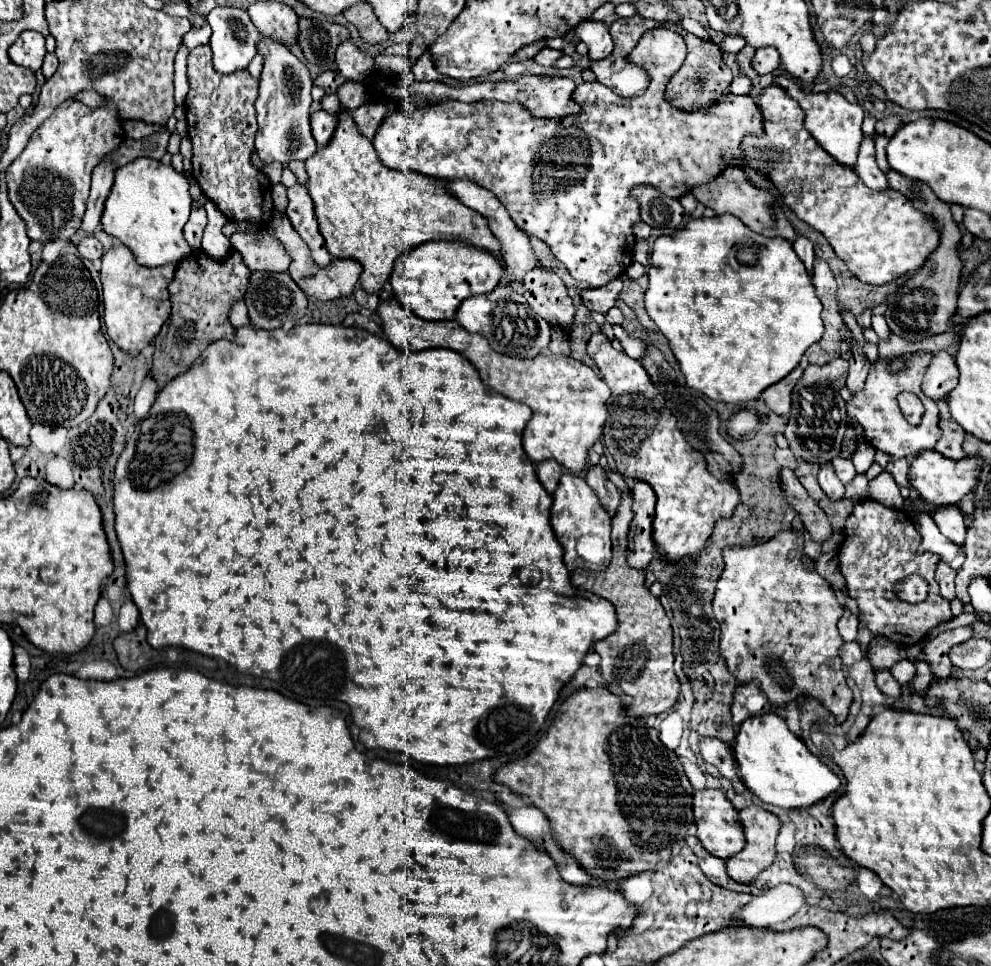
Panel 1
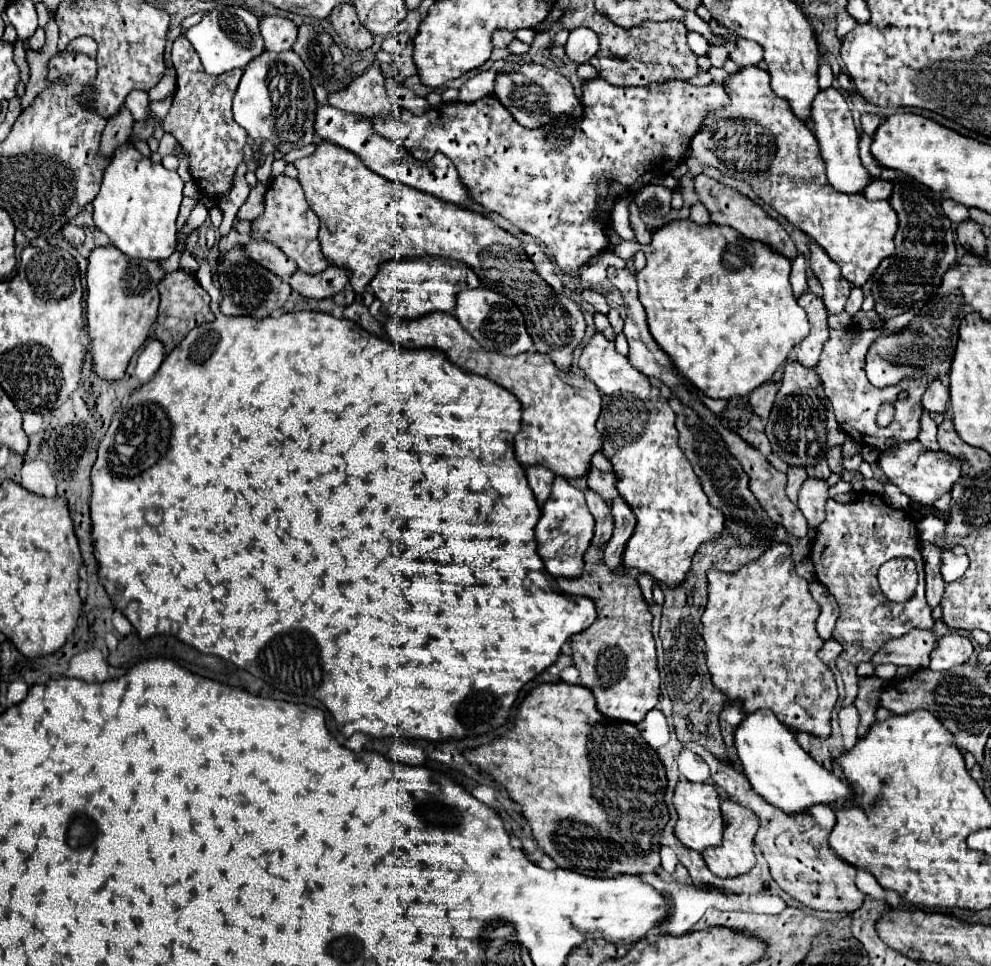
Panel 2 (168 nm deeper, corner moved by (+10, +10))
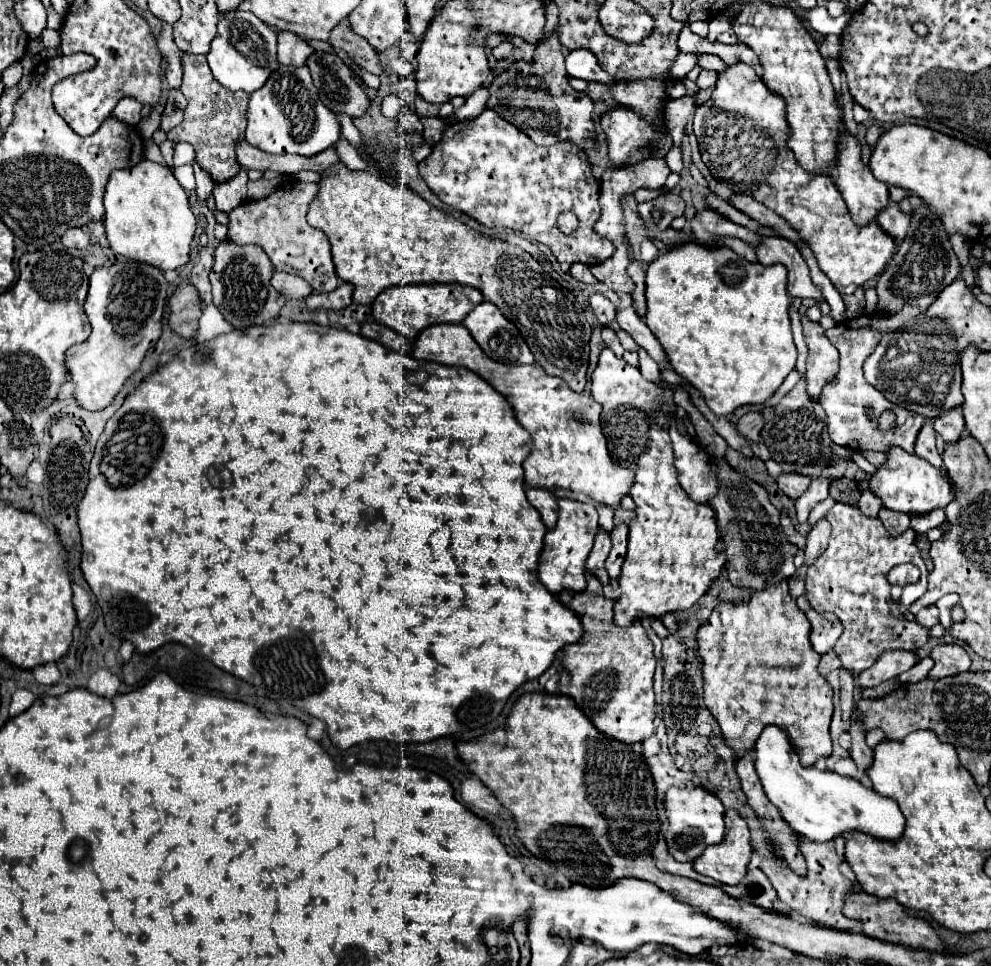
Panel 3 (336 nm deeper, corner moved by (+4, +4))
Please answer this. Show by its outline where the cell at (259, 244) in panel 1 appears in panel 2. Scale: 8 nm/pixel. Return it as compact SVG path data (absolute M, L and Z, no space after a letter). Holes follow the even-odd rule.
M251 240L249 244L245 244L245 252L255 262L259 262L261 266L265 266L269 272L277 274L283 280L287 280L291 274L295 274L299 270L299 266L291 258L287 258L277 246L273 246L271 242Z

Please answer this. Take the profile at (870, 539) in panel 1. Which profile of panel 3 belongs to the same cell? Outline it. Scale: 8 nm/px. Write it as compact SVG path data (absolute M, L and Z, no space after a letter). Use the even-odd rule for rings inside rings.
M835 504L825 518L831 522L831 538L827 550L811 564L805 588L811 608L817 612L835 612L843 622L843 634L837 640L835 652L839 654L843 668L853 676L867 670L883 650L917 650L929 640L929 628L915 620L907 620L899 610L893 610L889 594L887 572L903 562L915 564L923 574L918 582L903 587L900 603L908 608L923 596L928 588L929 571L915 546L915 530L909 528L901 536L889 536L879 518L865 516L857 506Z

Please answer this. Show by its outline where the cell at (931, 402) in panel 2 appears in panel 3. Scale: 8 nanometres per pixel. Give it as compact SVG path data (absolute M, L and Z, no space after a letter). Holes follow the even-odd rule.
M961 406L955 408L947 408L941 416L933 418L933 428L937 434L941 434L945 438L945 442L955 442L959 440L963 428L965 428L965 420L961 414Z

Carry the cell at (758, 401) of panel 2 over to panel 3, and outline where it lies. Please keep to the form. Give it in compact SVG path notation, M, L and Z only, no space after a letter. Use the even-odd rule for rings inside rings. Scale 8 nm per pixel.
M747 412L745 416L739 418L737 422L737 430L749 438L749 440L759 440L759 434L761 434L761 428L765 424L765 418L761 412Z

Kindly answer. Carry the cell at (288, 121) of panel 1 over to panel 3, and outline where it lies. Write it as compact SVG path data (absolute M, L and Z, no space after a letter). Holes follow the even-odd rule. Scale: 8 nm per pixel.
M279 66L267 82L251 92L247 108L247 132L245 140L251 146L261 148L269 154L299 154L315 156L331 148L339 140L337 116L319 100L307 66Z

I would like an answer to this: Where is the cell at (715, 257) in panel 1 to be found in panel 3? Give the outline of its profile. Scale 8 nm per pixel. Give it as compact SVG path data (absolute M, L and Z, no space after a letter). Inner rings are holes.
M685 242L657 256L647 268L647 314L645 324L665 348L673 370L701 390L707 406L717 416L729 416L741 404L765 402L795 368L797 348L793 344L787 292L787 268L783 264L763 266L749 262L727 246L705 246Z

